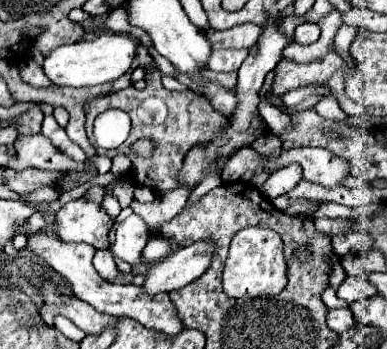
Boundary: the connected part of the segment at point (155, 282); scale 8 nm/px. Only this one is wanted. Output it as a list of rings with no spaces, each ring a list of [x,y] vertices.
[[[193,243],[189,247],[179,247],[163,261],[151,265],[143,287],[147,293],[169,293],[181,289],[209,269],[211,257],[213,243]]]

